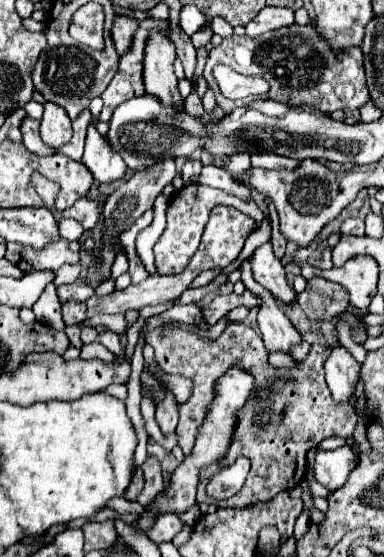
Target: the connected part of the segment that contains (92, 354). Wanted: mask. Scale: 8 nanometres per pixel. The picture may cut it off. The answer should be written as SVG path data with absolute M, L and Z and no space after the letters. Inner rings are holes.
M91 342L91 344L87 344L87 346L83 346L81 348L81 358L83 360L103 360L103 362L111 362L115 356L105 348L105 346L101 346L101 344L97 344L97 342Z

